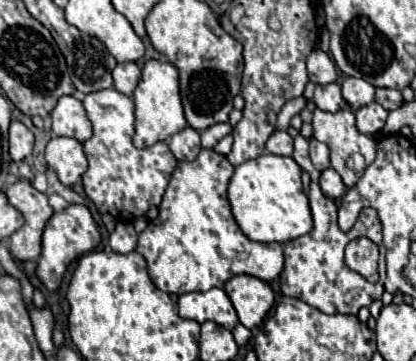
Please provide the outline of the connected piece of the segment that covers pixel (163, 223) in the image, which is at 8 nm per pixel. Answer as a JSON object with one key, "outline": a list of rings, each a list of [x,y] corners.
{"outline":[[[201,149],[195,161],[179,161],[171,175],[157,219],[139,233],[137,251],[145,257],[151,281],[165,293],[183,295],[223,287],[231,277],[247,273],[273,281],[283,271],[283,247],[257,243],[243,235],[227,199],[233,165],[213,149]]]}

